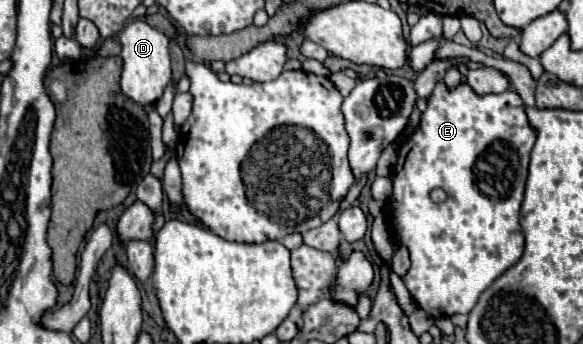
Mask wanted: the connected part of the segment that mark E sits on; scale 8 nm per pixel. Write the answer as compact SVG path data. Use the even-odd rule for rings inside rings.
M438 82L434 92L430 94L430 102L428 102L428 108L426 112L422 114L420 118L420 124L418 128L414 130L414 134L400 146L400 152L398 152L398 162L394 166L394 172L392 172L392 184L394 184L394 190L392 190L392 198L388 202L388 208L390 208L390 224L392 224L392 230L394 234L398 236L398 240L402 244L408 246L410 250L410 270L408 274L404 276L404 284L406 288L410 290L412 298L416 300L416 304L428 312L432 318L438 318L438 316L454 316L454 314L468 314L472 310L472 306L476 306L480 294L506 270L510 268L512 264L518 262L518 258L522 256L524 252L524 234L522 234L522 228L518 224L518 218L520 218L520 202L524 200L524 182L528 178L528 162L530 162L530 152L532 152L532 146L536 142L536 128L530 126L528 122L528 116L524 112L524 102L522 98L514 92L514 90L506 90L502 94L488 94L488 96L476 96L472 92L472 88L468 84L460 84L454 92L450 92L446 88L444 82ZM434 188L442 188L446 190L446 200L440 202L440 204L434 204L430 200L430 190Z

